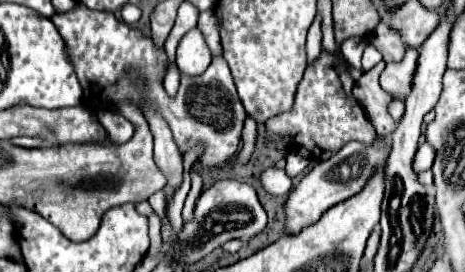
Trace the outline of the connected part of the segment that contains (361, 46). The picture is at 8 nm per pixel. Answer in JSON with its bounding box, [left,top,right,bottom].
[340,37,366,73]

